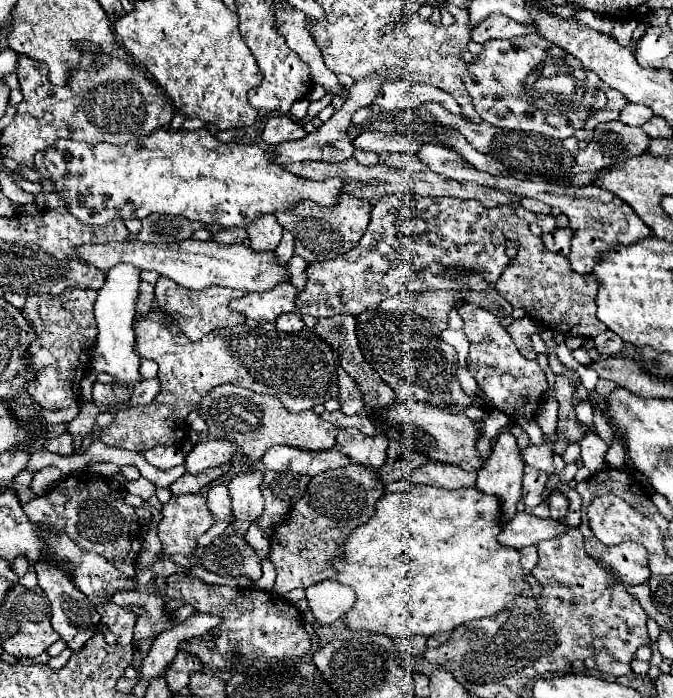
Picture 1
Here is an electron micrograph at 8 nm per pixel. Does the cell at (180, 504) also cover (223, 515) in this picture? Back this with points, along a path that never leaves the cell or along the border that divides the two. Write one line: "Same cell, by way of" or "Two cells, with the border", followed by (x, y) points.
Two cells, with the border (197, 548), (197, 538), (202, 533), (208, 532), (208, 529), (212, 528), (215, 521), (215, 517), (208, 509), (207, 497)

